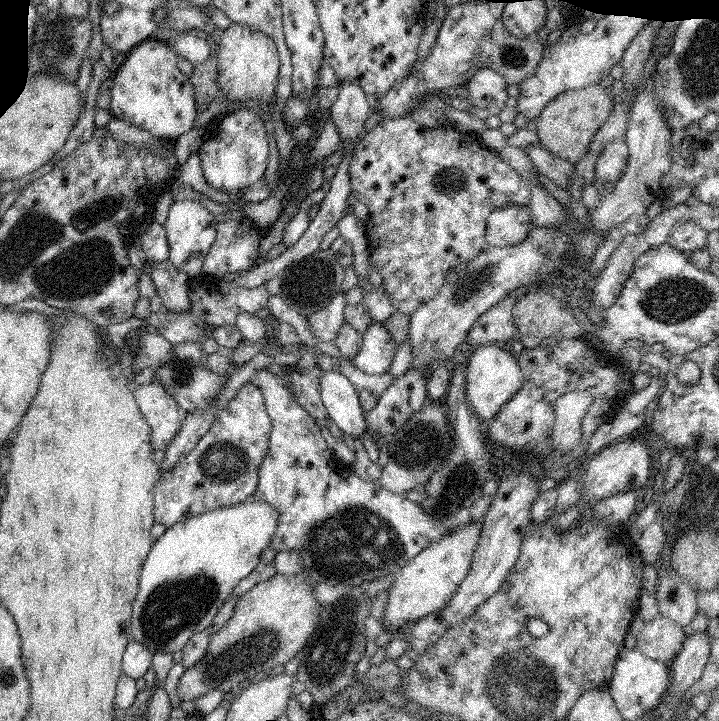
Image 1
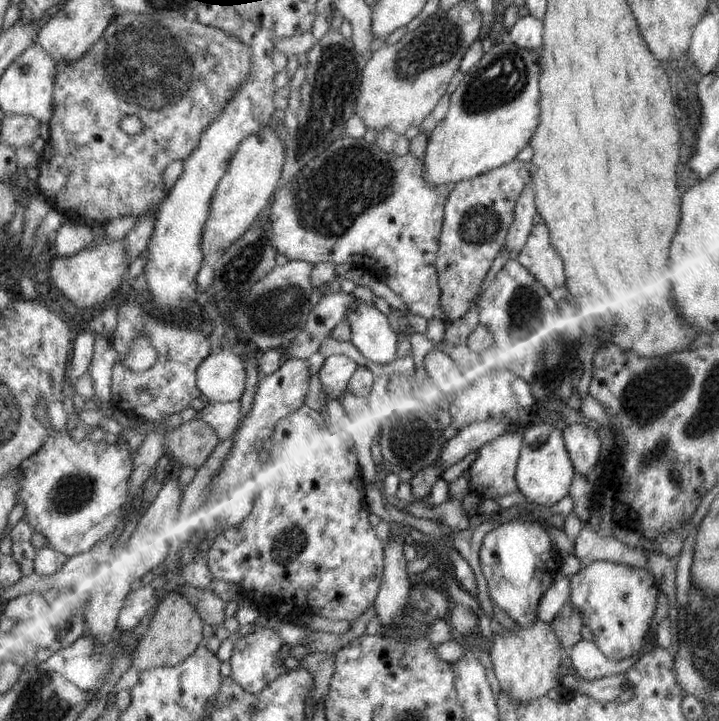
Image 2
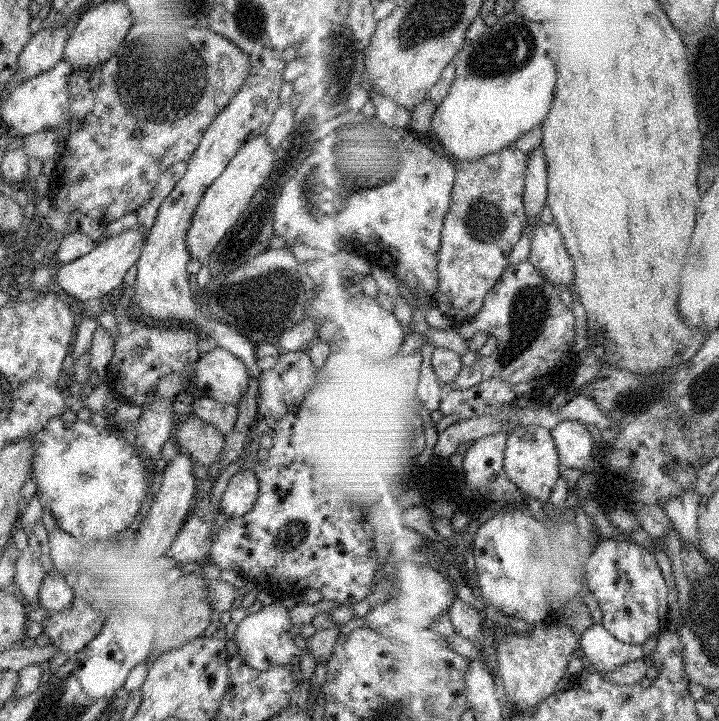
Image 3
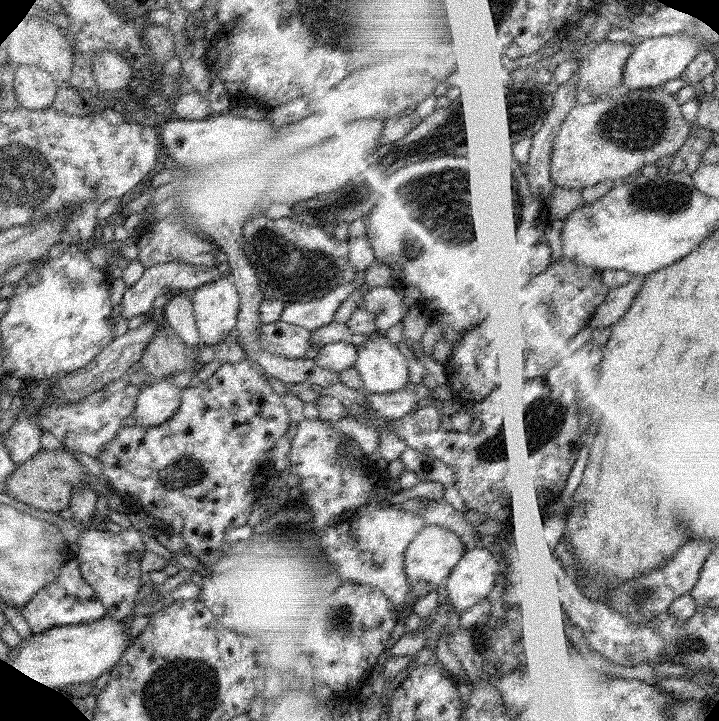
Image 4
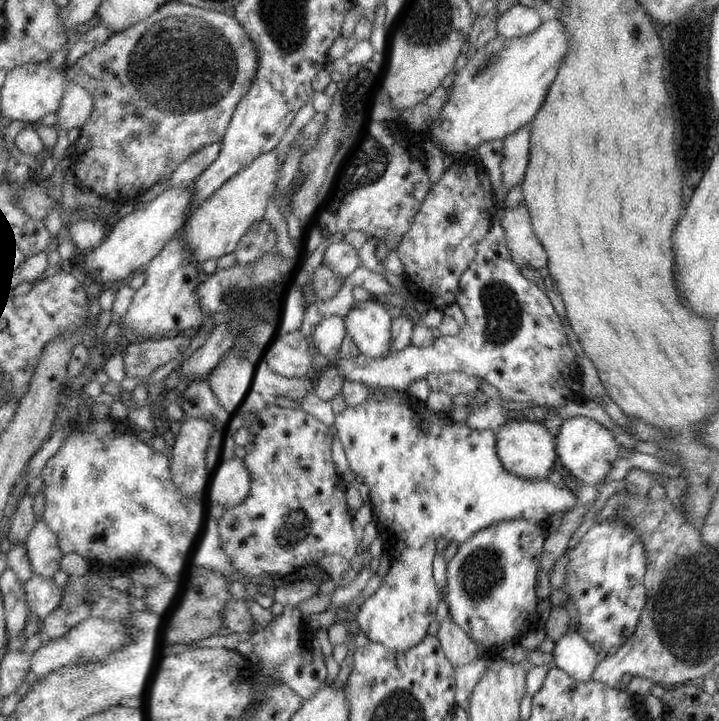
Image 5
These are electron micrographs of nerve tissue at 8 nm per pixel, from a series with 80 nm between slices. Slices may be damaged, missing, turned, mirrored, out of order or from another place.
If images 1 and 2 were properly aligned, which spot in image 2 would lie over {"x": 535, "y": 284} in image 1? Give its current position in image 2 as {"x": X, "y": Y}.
{"x": 198, "y": 467}

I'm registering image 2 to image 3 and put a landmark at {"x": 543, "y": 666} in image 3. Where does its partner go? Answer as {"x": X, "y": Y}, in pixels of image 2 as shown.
{"x": 536, "y": 675}

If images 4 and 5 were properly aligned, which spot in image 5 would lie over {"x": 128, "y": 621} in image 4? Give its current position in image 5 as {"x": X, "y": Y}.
{"x": 328, "y": 696}

